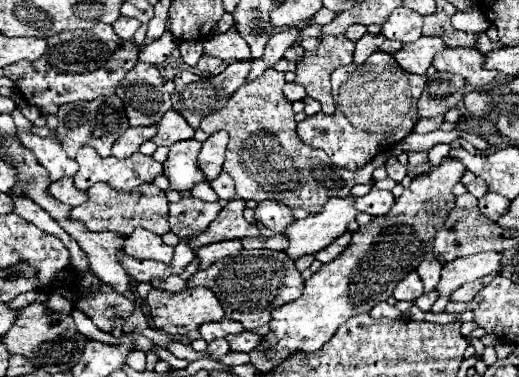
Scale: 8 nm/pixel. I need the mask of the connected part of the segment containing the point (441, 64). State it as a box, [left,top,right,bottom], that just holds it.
[432,48,498,88]

